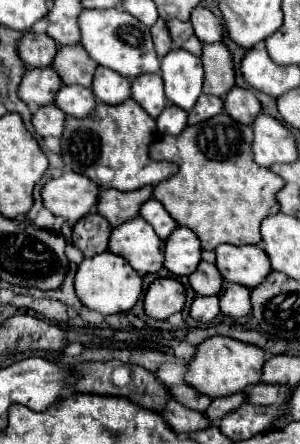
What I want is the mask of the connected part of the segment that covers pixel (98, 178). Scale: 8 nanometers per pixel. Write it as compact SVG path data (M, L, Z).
M132 98L122 104L96 104L94 112L86 118L66 118L62 132L62 162L78 174L88 176L100 188L114 188L120 192L154 186L172 174L176 164L154 162L148 158L148 144L156 136L156 120L150 118Z

